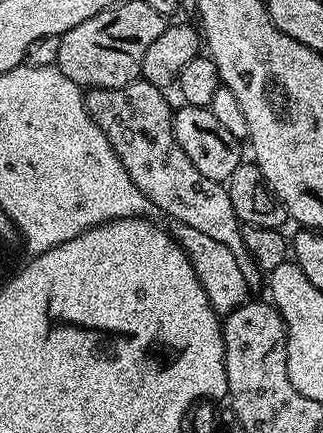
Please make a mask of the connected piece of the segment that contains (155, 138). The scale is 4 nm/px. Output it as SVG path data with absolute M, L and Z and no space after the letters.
M139 78L119 88L91 88L85 93L84 99L88 114L96 122L96 126L104 130L112 150L116 150L116 158L120 158L124 170L128 172L128 178L132 178L132 182L140 186L140 190L149 198L151 205L155 209L159 208L164 215L171 216L171 221L184 226L196 226L196 230L201 230L203 234L209 234L216 242L228 246L228 250L232 250L240 266L240 274L244 274L244 282L247 286L254 286L261 280L263 283L264 272L245 248L242 237L243 223L239 220L236 210L232 210L232 198L228 194L226 184L212 178L204 178L204 174L200 174L200 170L192 166L188 154L180 150L180 142L176 142L174 133L175 109L170 108L166 95L163 89L152 86L148 81Z

